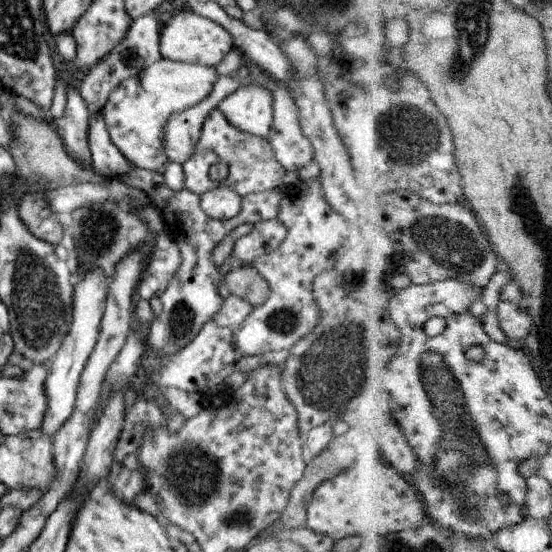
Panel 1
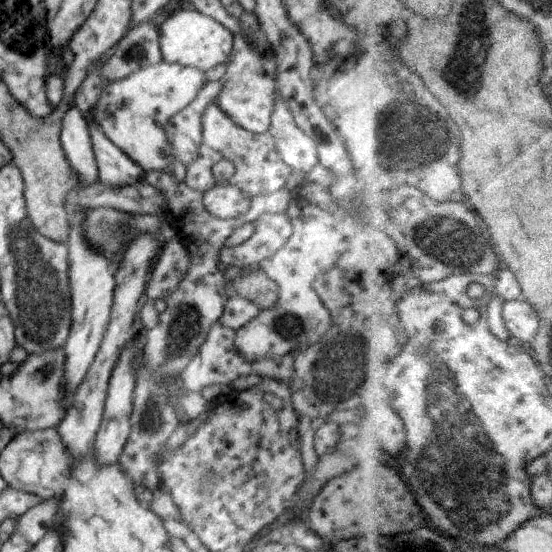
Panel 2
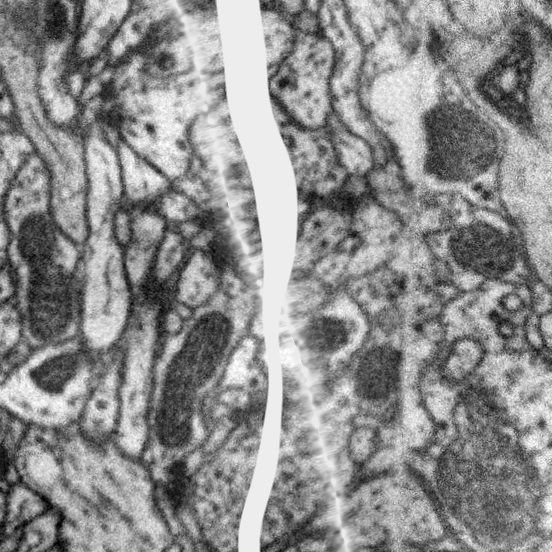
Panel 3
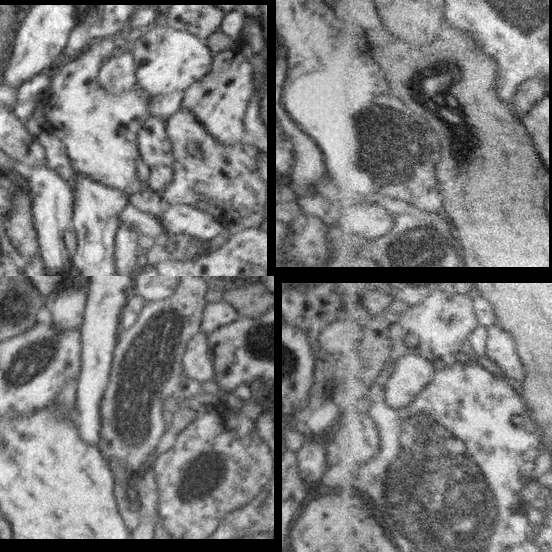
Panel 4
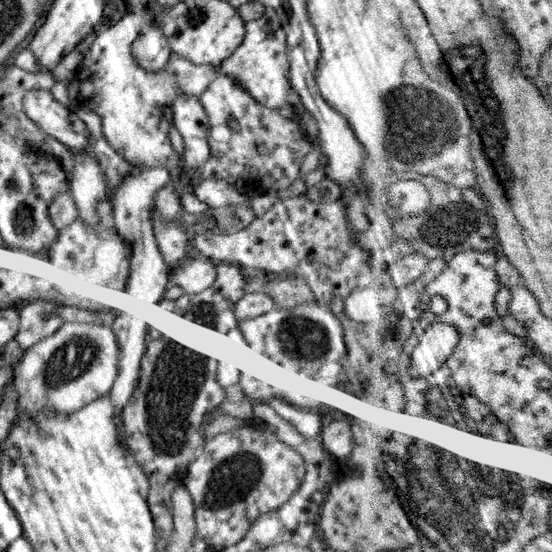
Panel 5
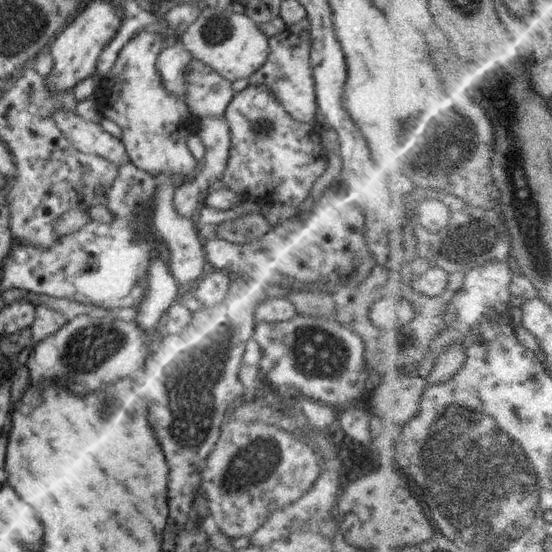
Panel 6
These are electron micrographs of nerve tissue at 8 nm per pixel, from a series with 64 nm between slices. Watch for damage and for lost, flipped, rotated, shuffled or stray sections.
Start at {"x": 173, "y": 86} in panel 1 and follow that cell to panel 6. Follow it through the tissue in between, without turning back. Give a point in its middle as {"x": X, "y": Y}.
{"x": 152, "y": 121}

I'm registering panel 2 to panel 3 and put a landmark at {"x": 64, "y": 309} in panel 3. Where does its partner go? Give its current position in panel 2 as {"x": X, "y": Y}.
{"x": 57, "y": 307}

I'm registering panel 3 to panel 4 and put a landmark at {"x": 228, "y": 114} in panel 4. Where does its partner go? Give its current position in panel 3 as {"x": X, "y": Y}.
{"x": 315, "y": 93}

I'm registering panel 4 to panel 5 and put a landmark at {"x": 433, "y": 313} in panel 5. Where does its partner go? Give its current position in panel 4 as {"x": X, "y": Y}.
{"x": 407, "y": 347}

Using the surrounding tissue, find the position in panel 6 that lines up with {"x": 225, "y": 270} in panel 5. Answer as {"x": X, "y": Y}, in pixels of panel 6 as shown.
{"x": 234, "y": 284}

